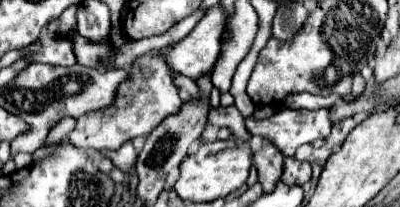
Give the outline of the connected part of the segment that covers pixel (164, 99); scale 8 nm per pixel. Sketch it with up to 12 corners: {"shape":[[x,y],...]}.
{"shape":[[151,51],[133,63],[113,107],[69,133],[77,147],[117,151],[151,133],[181,99]]}

